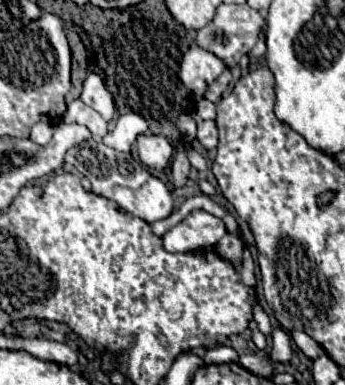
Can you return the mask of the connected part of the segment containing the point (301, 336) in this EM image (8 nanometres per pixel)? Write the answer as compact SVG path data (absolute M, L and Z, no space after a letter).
M293 331L291 333L291 337L293 337L293 341L295 341L295 345L307 355L307 357L311 357L311 359L315 359L315 357L319 357L321 353L323 353L323 349L321 349L321 345L317 345L305 331Z

